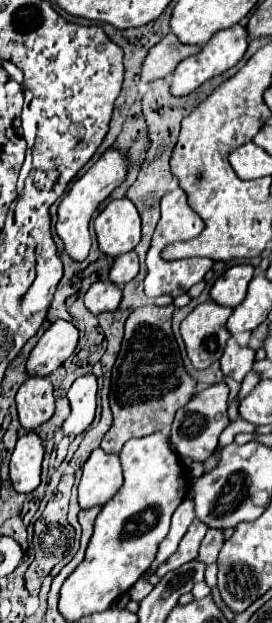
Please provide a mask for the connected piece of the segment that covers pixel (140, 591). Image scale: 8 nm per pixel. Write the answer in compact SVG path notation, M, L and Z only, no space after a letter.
M139 580L139 582L135 582L135 586L129 590L129 594L131 594L131 600L141 602L151 590L153 590L153 584L149 584L149 582L145 582L145 580Z

